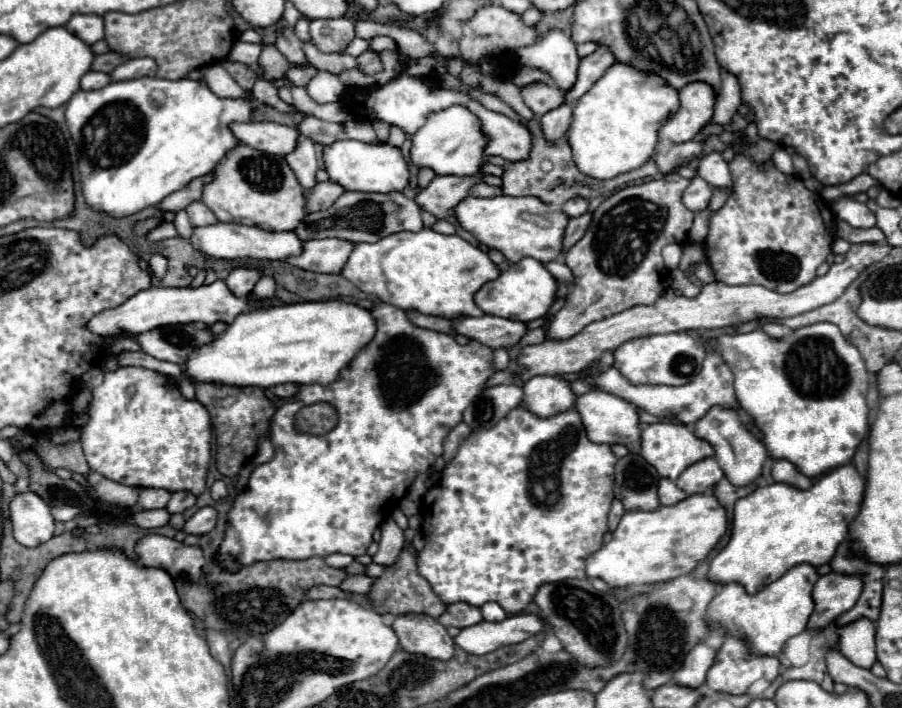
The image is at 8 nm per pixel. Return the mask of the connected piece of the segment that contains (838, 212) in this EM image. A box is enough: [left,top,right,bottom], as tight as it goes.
[832,196,876,228]

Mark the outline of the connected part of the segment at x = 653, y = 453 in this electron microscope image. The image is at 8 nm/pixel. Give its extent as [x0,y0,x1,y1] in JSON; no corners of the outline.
[642,422,714,480]

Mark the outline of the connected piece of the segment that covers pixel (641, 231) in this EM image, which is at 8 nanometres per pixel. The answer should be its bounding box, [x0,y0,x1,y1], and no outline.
[548,172,694,340]

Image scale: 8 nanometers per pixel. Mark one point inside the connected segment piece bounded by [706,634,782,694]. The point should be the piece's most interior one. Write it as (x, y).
(735, 669)

